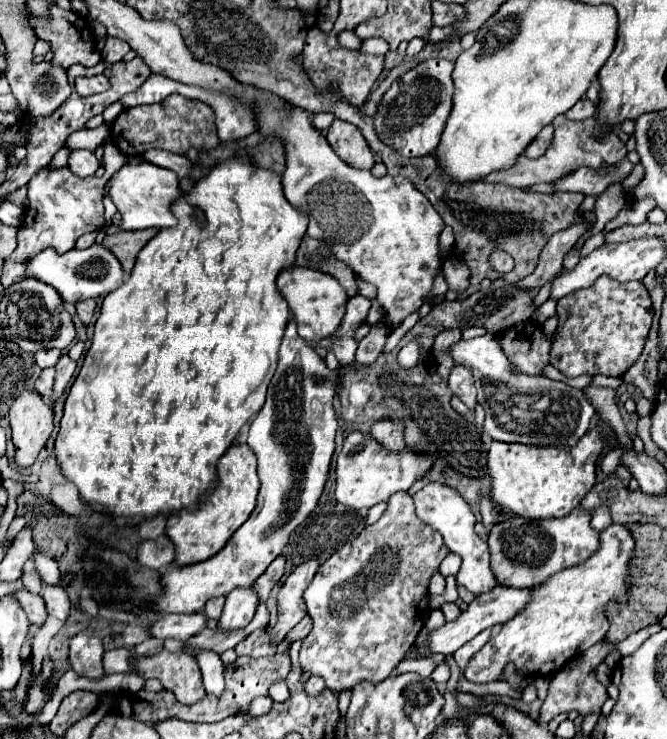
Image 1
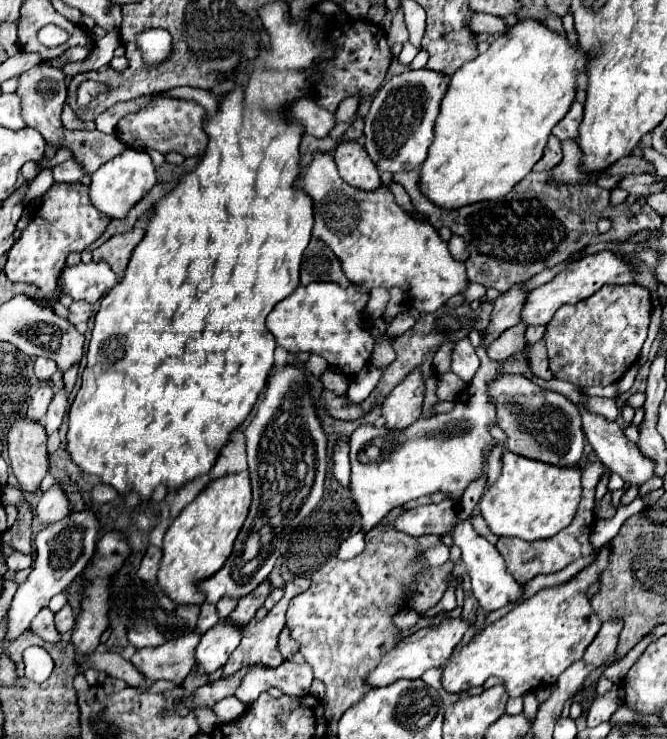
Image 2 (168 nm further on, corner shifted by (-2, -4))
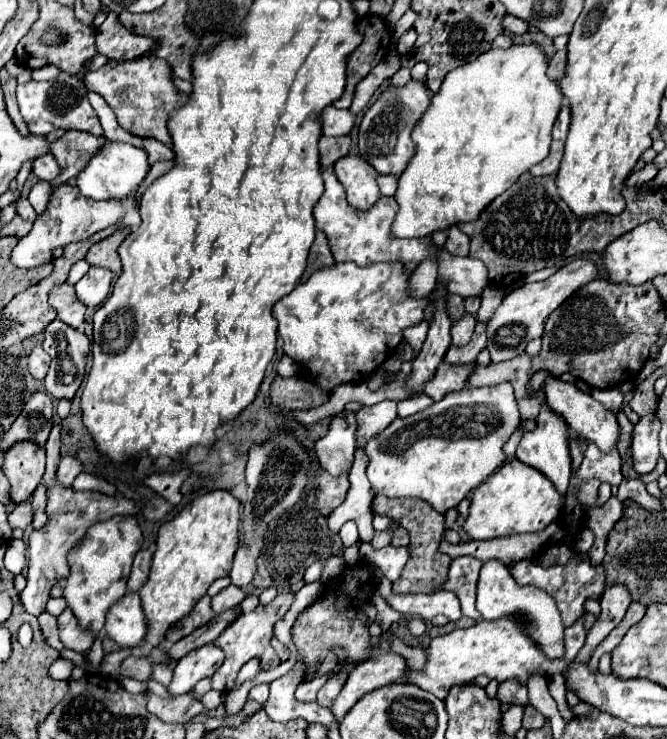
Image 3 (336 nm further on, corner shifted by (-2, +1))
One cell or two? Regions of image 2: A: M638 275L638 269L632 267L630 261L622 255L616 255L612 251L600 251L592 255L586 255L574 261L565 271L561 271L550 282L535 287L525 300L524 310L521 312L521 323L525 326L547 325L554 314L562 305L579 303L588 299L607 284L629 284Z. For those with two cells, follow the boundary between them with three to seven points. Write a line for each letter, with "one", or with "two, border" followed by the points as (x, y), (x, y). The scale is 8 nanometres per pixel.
A: one

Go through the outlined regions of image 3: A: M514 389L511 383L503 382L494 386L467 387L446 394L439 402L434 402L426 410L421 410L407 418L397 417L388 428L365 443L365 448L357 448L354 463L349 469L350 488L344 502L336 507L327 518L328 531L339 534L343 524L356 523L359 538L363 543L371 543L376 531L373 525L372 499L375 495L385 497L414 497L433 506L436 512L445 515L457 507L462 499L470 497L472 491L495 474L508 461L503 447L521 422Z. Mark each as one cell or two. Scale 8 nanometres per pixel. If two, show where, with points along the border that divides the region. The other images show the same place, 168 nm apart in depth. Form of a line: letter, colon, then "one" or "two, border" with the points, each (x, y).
A: two, border (363, 449), (368, 459), (366, 464), (367, 480), (375, 494)

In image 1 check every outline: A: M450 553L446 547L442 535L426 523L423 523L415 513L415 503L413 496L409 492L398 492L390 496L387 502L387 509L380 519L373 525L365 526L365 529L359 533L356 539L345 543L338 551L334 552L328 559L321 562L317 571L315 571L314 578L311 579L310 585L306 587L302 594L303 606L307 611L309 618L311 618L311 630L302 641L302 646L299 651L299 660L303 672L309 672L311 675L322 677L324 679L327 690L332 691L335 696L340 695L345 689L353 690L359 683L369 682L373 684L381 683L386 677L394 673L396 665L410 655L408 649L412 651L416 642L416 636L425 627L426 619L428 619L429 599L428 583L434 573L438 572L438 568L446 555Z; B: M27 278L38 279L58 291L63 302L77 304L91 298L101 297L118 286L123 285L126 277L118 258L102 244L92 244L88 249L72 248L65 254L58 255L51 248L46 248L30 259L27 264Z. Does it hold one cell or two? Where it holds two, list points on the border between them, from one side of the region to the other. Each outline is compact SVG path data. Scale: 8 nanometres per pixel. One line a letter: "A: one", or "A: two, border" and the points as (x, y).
A: one
B: one

